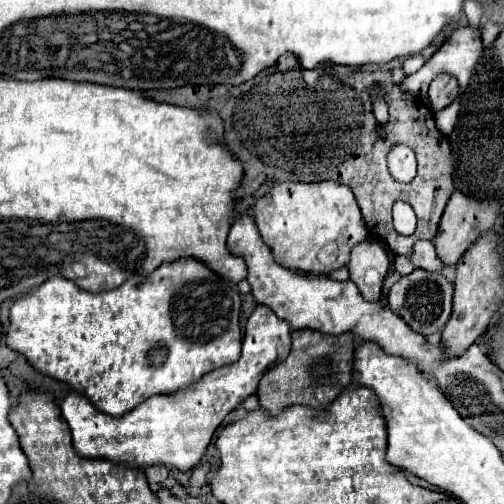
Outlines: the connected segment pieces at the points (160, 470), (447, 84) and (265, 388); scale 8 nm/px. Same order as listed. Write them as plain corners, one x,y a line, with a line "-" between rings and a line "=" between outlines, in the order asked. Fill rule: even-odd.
149,465
145,467
145,475
149,483
163,483
169,475
169,467
167,465
=
447,73
435,77
429,85
429,101
431,101
431,109
435,113
449,107
457,99
457,95
459,95
457,79
=
301,329
293,333
293,347
289,357
283,363
273,365
259,383
259,407
263,411
267,411
267,415
279,415
283,409
291,407
291,405
307,405
313,409
325,409
349,383
351,383
351,363
353,363
353,351
355,351
355,343
353,343
353,335
351,333
343,333
343,335
325,335
313,329
-
321,361
331,361
329,365
333,365
333,371
327,377
321,377
315,385
315,379
309,375
309,369

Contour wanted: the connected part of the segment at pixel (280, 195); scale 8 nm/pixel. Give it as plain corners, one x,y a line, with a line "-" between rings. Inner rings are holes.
337,181
279,183
255,201
253,219
275,261
279,261
287,269
311,273
331,273
345,267
351,249
371,237
353,191
-
327,243
337,245
337,259
331,265
323,265
319,261
319,251

